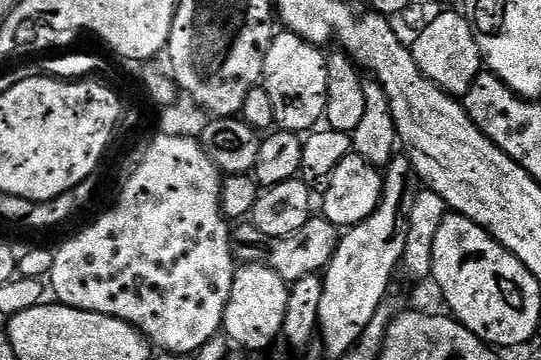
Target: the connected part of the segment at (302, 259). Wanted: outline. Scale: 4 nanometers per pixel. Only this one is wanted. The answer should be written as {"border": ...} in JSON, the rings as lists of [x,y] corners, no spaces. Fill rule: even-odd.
{"border":[[[322,215],[310,216],[308,223],[304,223],[300,231],[287,237],[264,235],[264,231],[260,231],[252,223],[242,223],[238,226],[232,233],[235,262],[244,265],[267,265],[287,283],[321,274],[330,262],[330,256],[334,254],[336,229]]]}

